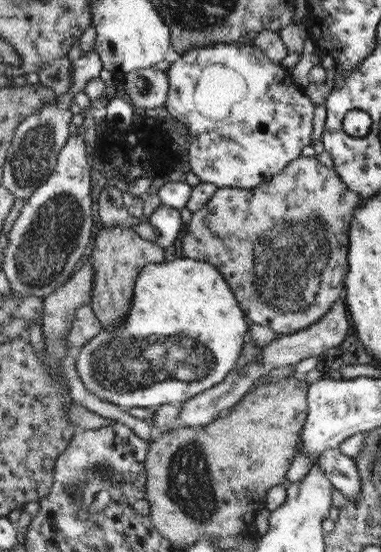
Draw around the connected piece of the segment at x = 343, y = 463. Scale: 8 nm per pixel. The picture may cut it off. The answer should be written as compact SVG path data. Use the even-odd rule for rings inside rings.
M329 448L314 460L345 497L361 496L361 476L355 459L344 456L337 448Z

